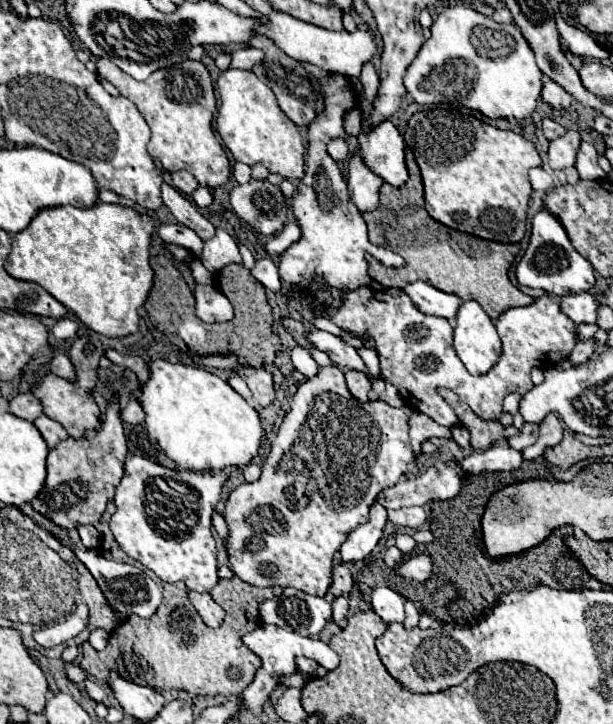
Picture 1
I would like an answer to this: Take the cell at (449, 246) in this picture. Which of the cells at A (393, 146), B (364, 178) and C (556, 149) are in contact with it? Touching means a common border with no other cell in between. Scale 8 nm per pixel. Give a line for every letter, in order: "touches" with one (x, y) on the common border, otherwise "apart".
A: touches (406, 169)
B: touches (378, 203)
C: apart

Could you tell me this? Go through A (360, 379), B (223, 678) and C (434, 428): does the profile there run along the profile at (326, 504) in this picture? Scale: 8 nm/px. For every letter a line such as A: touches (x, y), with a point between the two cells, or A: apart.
A: touches (349, 390)
B: touches (251, 584)
C: touches (408, 435)

